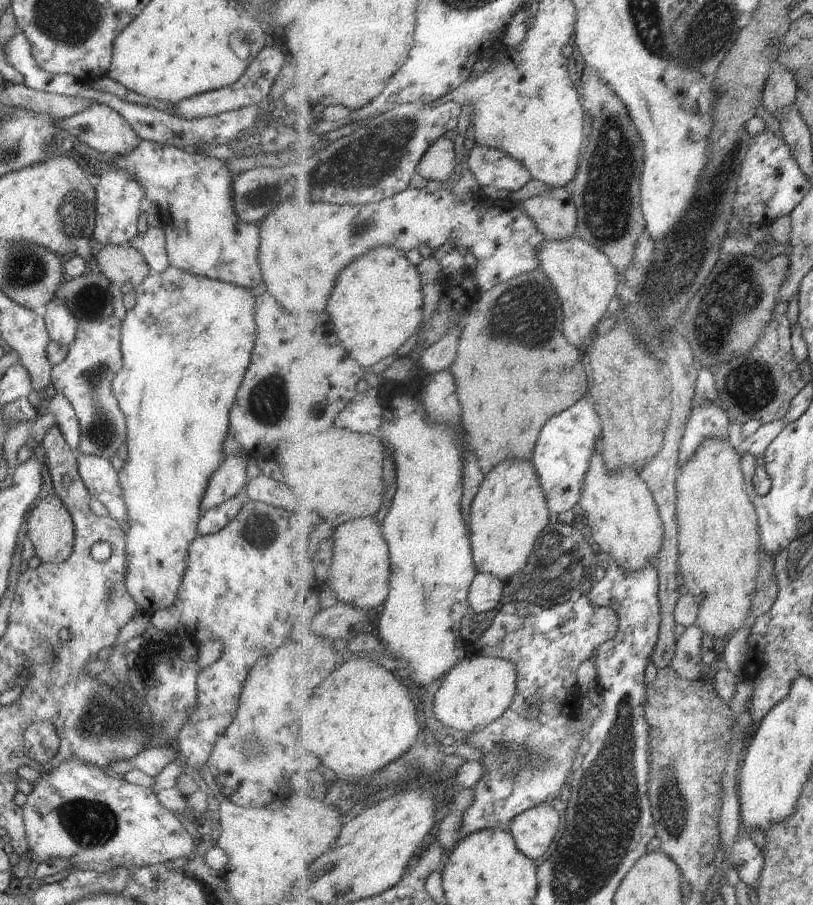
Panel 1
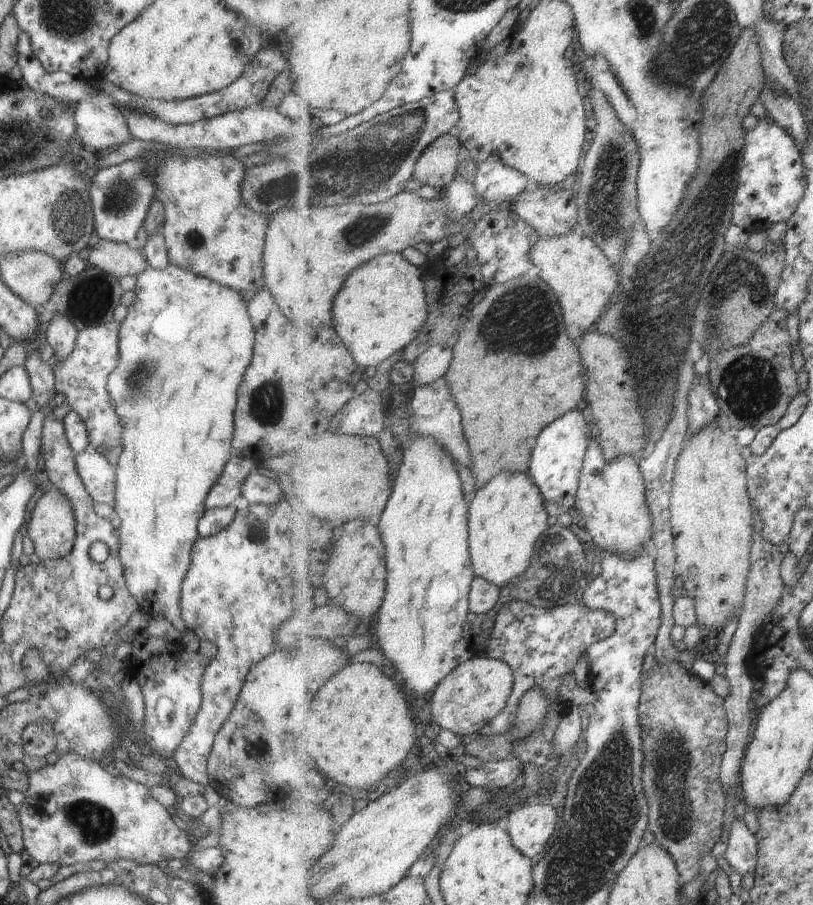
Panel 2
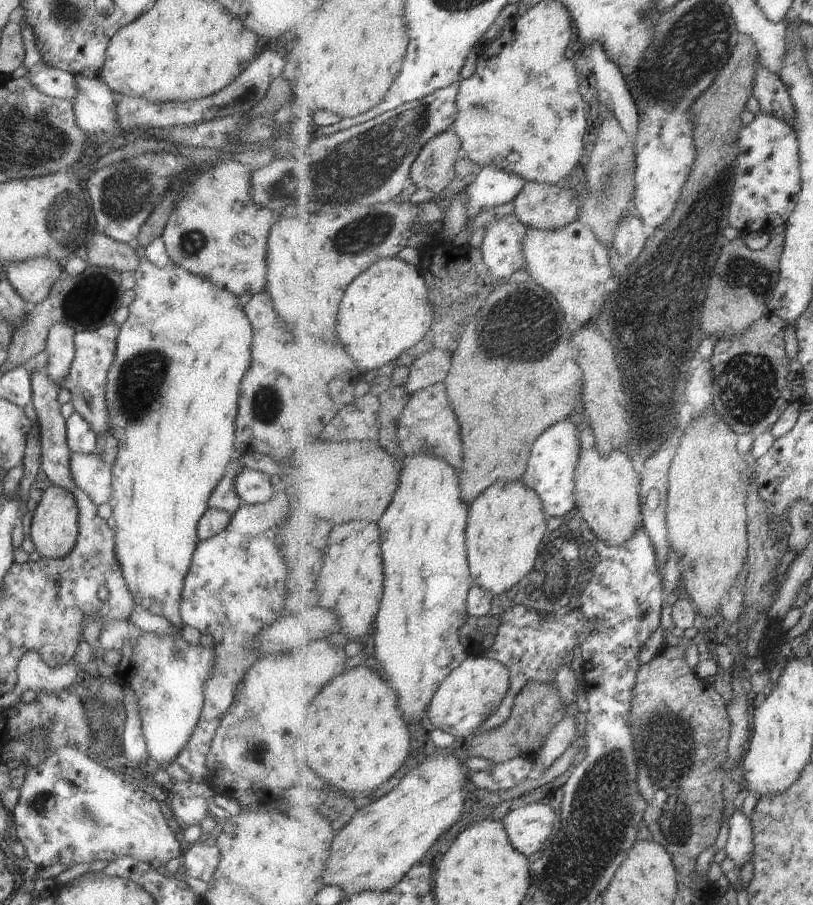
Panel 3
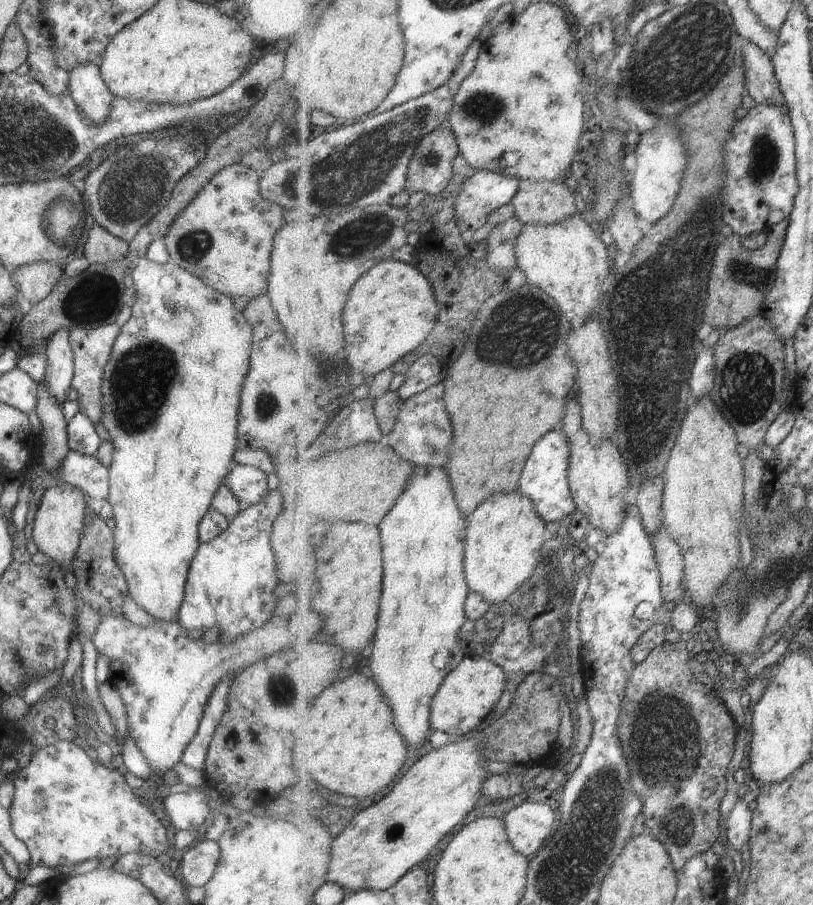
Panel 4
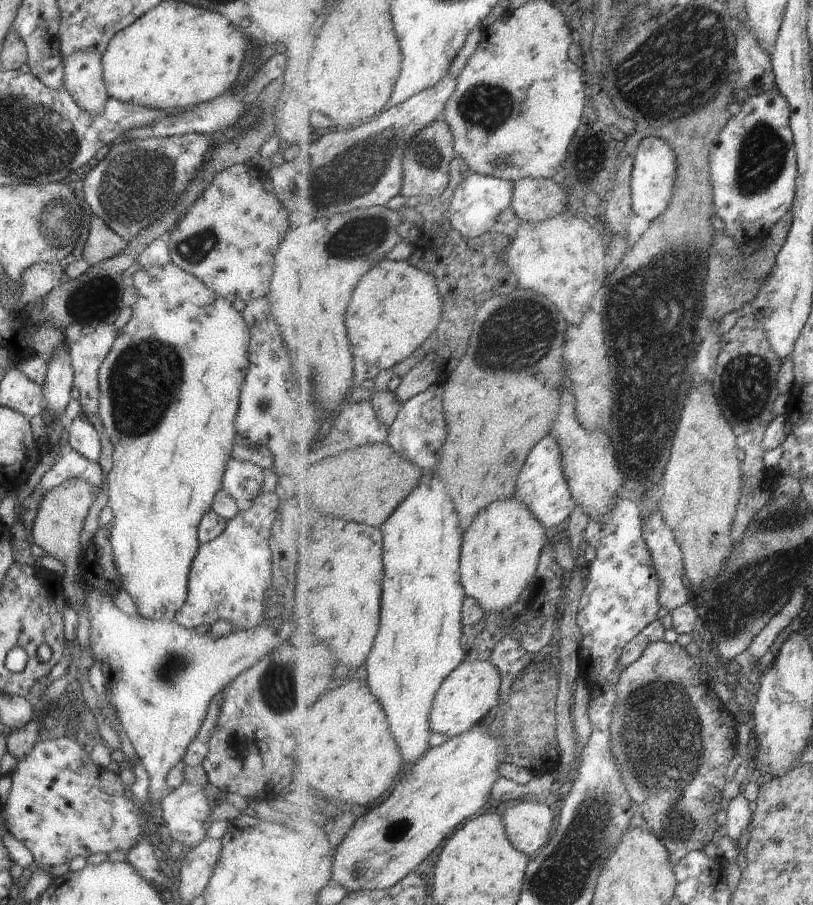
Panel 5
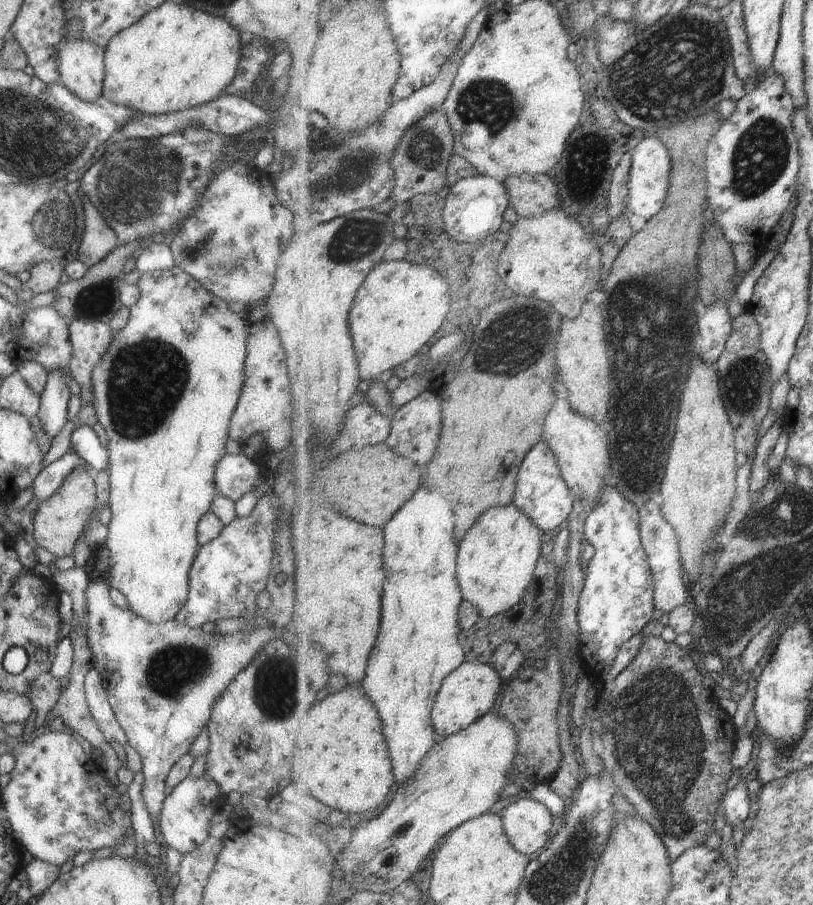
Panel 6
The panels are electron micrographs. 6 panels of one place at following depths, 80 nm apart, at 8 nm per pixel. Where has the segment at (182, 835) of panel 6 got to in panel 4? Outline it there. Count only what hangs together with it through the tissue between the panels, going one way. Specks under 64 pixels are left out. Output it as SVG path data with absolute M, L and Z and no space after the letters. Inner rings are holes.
M197 791L169 793L161 802L166 814L165 823L172 824L178 830L194 831L201 826L209 813L208 798Z

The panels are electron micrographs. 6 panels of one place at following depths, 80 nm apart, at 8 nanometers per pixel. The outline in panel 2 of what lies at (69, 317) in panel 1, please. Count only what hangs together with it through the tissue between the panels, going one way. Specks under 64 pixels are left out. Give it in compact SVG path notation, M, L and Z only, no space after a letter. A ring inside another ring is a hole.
M55 313L48 322L44 332L46 342L54 352L57 363L63 363L71 352L76 337L76 328L63 315Z

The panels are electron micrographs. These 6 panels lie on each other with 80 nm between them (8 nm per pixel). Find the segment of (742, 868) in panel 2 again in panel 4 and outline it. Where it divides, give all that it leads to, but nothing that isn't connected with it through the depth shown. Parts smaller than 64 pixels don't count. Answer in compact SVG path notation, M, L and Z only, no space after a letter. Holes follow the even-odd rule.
M740 798L728 815L725 834L728 846L736 850L739 854L745 846L750 846L750 836L752 835L752 811L749 806Z

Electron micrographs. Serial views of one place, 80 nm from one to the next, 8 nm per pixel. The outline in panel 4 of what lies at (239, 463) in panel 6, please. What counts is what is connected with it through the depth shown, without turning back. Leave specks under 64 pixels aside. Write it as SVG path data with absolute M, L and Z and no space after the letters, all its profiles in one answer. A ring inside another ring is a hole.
M247 465L235 466L224 478L226 486L243 506L256 503L268 493L266 481L264 472Z

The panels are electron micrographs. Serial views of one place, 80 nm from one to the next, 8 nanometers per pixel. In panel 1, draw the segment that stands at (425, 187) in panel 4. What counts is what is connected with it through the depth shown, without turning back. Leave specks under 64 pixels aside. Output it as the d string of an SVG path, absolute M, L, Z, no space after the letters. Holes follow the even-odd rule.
M441 137L433 143L424 154L419 166L419 174L428 180L448 184L449 174L455 170L458 164L457 154L455 154L455 144L447 137Z

